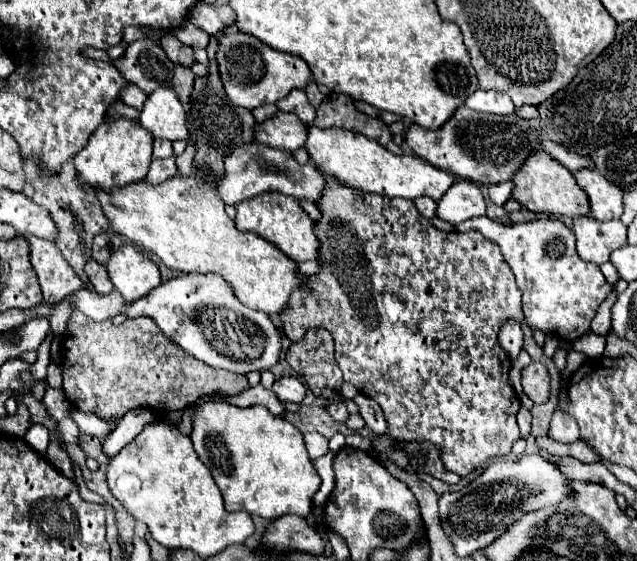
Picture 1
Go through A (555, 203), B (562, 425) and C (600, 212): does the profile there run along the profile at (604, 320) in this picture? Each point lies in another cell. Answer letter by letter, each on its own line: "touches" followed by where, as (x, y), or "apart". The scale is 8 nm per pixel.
A: apart
B: apart
C: apart

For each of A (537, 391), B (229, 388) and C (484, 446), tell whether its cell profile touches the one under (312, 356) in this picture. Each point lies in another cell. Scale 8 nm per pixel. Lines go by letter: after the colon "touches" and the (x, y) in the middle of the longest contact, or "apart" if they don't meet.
A: apart
B: apart
C: touches (333, 346)

